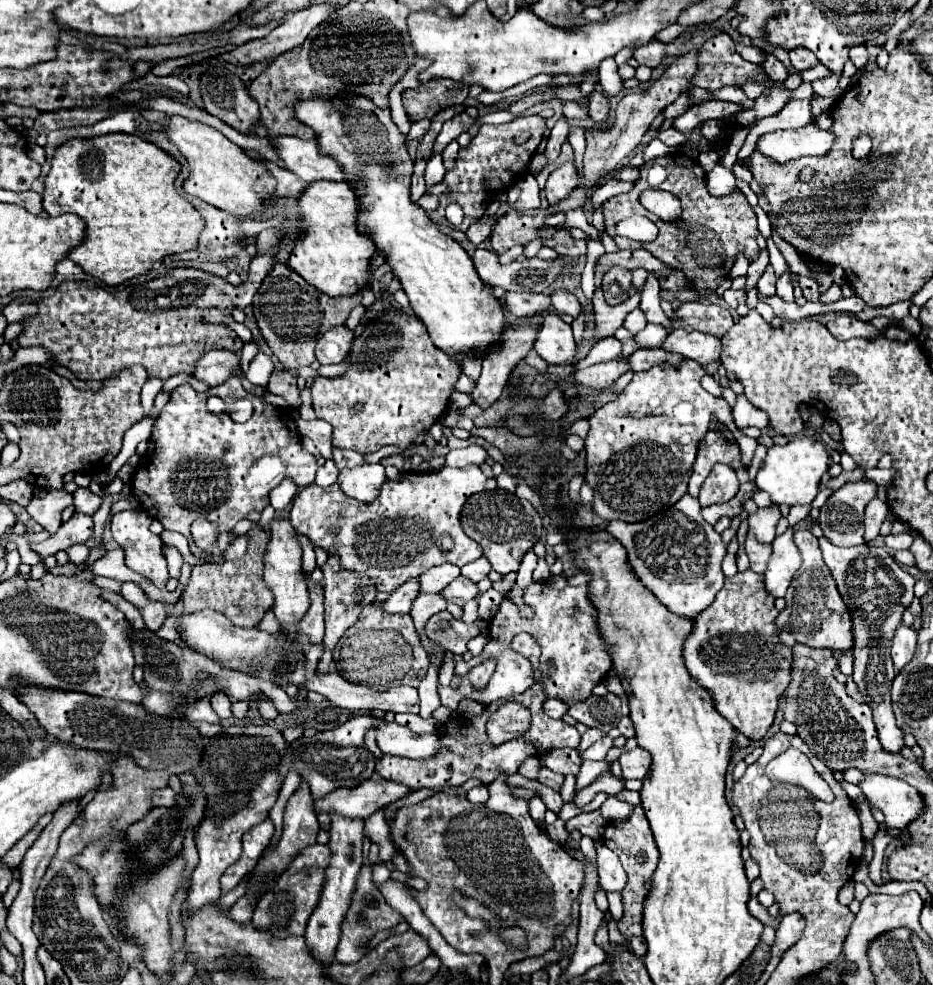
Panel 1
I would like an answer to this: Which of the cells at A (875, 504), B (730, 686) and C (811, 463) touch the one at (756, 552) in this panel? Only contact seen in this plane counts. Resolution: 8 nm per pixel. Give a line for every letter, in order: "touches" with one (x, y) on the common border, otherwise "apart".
A: apart
B: touches (755, 572)
C: apart

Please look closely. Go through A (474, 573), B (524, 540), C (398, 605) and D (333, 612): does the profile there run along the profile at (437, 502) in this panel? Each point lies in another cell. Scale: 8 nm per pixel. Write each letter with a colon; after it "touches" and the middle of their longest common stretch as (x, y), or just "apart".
A: touches (470, 561)
B: touches (460, 521)
C: touches (402, 583)
D: touches (354, 573)

